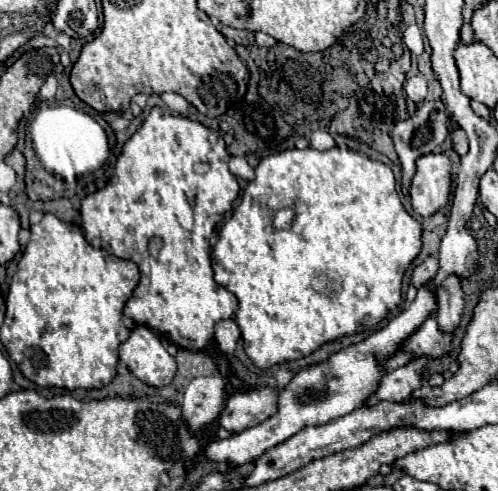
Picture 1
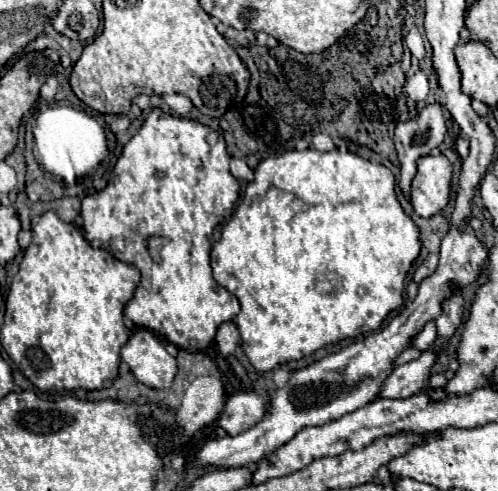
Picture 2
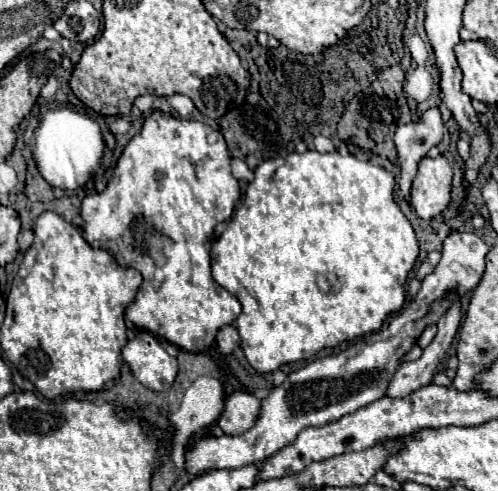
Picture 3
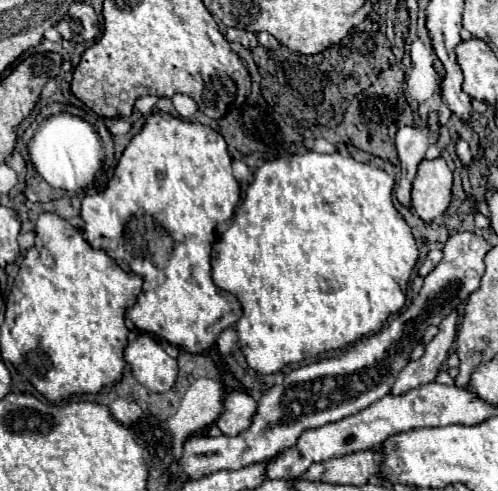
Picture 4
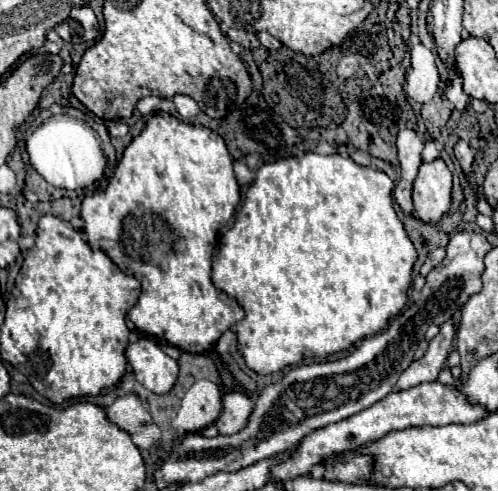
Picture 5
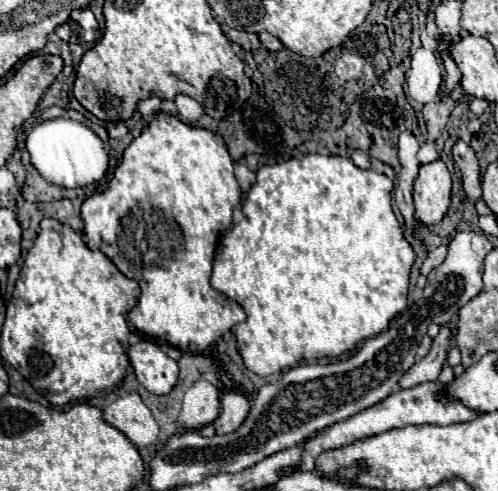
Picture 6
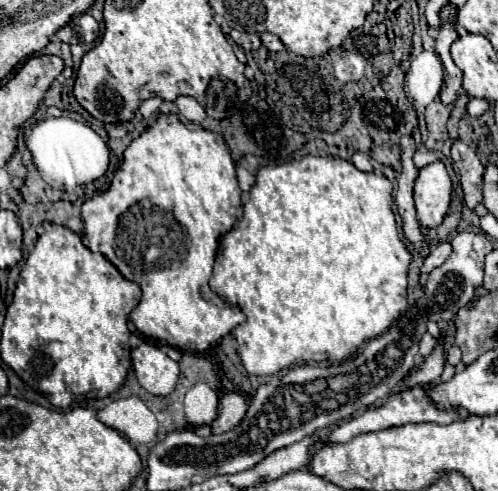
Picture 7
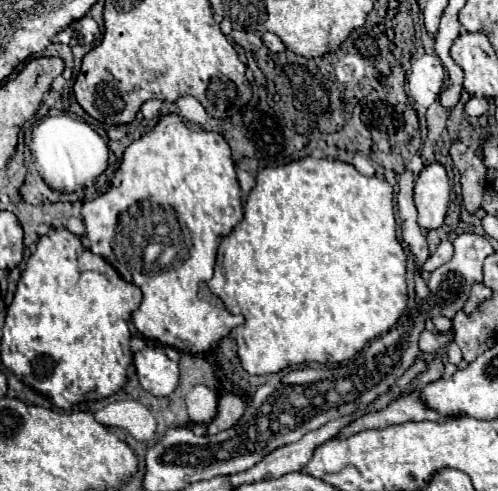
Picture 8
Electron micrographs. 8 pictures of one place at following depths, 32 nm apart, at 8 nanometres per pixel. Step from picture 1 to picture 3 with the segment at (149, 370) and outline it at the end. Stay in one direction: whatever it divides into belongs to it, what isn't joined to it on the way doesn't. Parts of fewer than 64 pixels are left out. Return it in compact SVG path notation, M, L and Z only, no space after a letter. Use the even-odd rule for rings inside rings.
M140 330L124 348L122 348L122 360L130 366L132 374L136 376L138 382L142 382L146 388L150 390L168 390L176 378L178 372L178 362L176 358L172 358L162 344L146 330Z

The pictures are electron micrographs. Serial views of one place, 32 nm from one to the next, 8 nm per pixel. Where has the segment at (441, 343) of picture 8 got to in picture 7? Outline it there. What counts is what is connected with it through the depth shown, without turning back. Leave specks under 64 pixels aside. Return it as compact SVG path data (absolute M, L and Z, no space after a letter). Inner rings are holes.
M426 332L420 339L420 342L418 342L419 354L423 356L423 358L425 358L425 356L428 356L436 347L437 342L437 337L434 338L429 332Z

